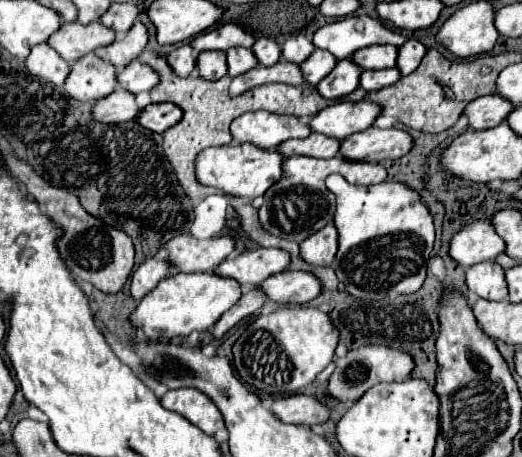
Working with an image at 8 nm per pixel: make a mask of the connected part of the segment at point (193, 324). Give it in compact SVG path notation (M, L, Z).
M174 274L160 284L138 302L134 312L130 314L130 324L136 330L142 330L148 340L176 340L186 338L190 332L204 332L216 324L216 320L226 312L226 308L234 306L242 296L240 284L228 278L220 278L216 274Z

